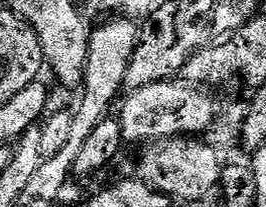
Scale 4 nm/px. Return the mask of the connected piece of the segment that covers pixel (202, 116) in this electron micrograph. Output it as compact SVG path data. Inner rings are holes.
M183 78L164 79L151 82L138 90L131 91L123 97L121 123L126 134L132 138L161 142L175 136L200 136L211 127L214 116L214 103L219 97L206 88L188 83Z

